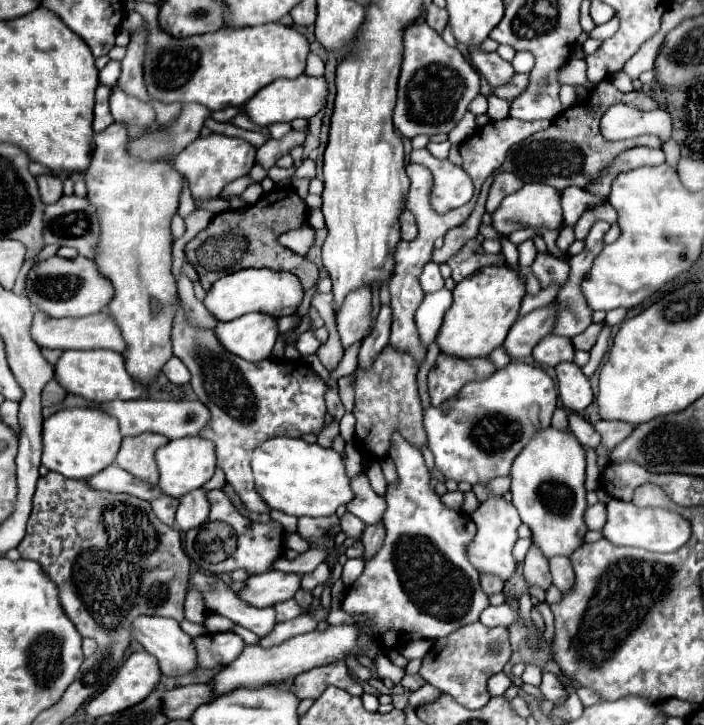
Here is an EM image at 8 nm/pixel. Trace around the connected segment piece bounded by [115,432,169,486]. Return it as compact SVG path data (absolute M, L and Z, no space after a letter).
M141 434L135 438L123 438L121 450L117 454L117 464L133 474L135 478L149 482L151 486L157 486L159 470L155 464L155 450L163 444L167 444L169 438L161 434Z

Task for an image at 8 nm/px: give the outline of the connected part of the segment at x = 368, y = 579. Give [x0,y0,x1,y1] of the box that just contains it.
[341,434,489,648]

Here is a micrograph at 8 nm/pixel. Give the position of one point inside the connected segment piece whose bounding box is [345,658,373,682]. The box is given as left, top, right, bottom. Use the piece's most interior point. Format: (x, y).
(361, 672)

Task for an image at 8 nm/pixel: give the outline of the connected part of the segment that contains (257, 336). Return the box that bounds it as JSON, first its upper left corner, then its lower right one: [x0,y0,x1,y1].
[215,312,279,362]

